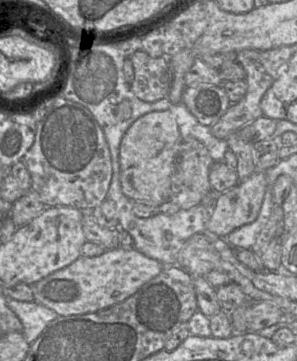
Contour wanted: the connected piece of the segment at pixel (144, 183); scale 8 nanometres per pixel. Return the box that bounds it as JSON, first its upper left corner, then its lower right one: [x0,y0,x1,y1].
[119,110,182,207]

